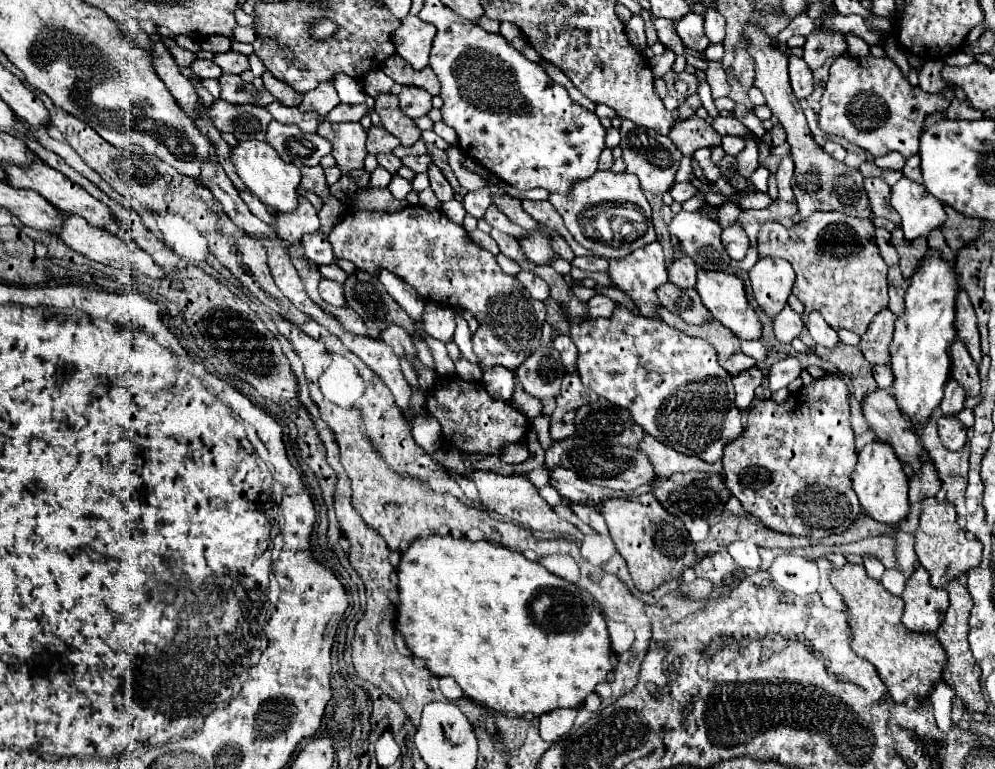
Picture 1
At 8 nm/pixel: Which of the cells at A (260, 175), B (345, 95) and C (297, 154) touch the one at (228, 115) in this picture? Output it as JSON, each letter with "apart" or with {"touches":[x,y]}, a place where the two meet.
{"A":{"touches":[252,139]},"B":"apart","C":{"touches":[267,129]}}

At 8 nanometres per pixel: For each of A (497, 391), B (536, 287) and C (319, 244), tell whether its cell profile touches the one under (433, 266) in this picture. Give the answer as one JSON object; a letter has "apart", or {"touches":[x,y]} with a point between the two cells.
{"A":{"touches":[498,365]},"B":{"touches":[528,290]},"C":{"touches":[331,247]}}

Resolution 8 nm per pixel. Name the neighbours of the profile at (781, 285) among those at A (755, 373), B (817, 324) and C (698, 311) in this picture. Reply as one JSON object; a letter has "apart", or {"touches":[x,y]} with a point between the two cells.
{"A":"apart","B":"apart","C":"apart"}

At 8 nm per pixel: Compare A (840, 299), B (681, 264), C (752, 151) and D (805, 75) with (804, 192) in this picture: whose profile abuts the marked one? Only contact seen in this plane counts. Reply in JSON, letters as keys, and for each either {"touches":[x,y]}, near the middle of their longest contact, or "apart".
{"A":{"touches":[837,211]},"B":"apart","C":"apart","D":{"touches":[789,80]}}

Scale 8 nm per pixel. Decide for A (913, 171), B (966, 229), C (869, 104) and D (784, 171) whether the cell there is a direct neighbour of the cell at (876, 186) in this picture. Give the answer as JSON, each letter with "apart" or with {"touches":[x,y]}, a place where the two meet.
{"A":"apart","B":"apart","C":"apart","D":"apart"}

